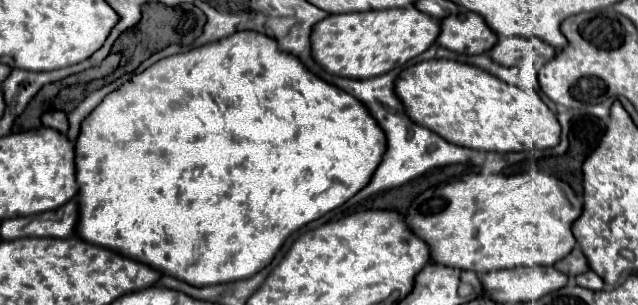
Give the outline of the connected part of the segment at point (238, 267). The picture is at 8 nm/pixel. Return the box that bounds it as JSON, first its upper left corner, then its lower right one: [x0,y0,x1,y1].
[76,30,386,286]

